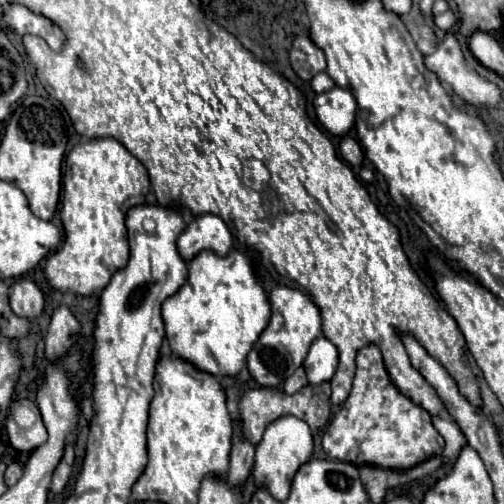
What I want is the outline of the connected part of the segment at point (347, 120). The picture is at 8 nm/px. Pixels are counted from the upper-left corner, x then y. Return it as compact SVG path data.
M332 88L330 92L318 94L314 100L316 116L320 124L334 136L344 136L354 124L356 100L350 90Z

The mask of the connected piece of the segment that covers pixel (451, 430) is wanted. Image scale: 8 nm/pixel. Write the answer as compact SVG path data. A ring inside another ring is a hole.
M434 416L434 426L436 430L444 436L446 440L446 446L444 446L444 458L450 458L450 460L456 460L458 452L462 450L464 446L464 436L458 428L458 424L454 420L448 420L448 416Z

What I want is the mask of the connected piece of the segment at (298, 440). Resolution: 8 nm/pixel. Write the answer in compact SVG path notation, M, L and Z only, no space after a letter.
M282 416L278 420L274 420L266 428L260 444L256 446L256 458L254 458L254 468L252 468L254 484L266 488L272 498L284 502L288 498L294 474L298 472L298 468L302 464L308 462L312 448L314 448L312 432L304 420L300 420L296 416Z

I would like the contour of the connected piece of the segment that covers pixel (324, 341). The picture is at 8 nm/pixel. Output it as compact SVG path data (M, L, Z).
M324 336L316 338L310 346L310 350L308 350L306 360L304 360L304 370L306 370L306 376L308 376L308 384L318 386L322 382L328 382L334 376L336 368L338 368L336 346Z

